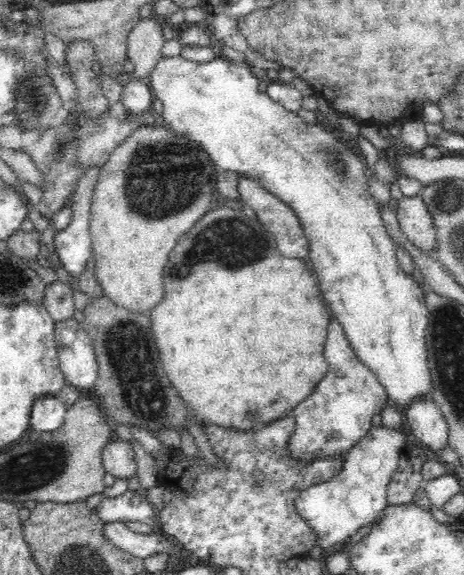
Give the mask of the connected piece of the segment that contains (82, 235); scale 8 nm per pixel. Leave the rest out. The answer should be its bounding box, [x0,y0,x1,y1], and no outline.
[54,167,99,277]

